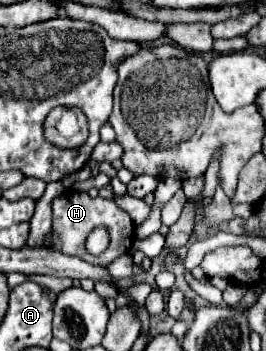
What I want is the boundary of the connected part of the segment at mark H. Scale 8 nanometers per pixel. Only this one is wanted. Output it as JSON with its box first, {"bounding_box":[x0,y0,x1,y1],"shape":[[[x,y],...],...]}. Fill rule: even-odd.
{"bounding_box":[50,191,134,265],"shape":[[[64,191],[60,197],[52,201],[52,245],[50,249],[60,251],[70,257],[84,259],[92,265],[110,265],[120,255],[128,253],[132,243],[134,243],[134,221],[112,199],[102,199],[102,197],[92,199],[88,193],[82,193],[82,191]],[[96,227],[106,227],[110,235],[110,243],[100,255],[92,255],[86,251],[86,239]]]}

